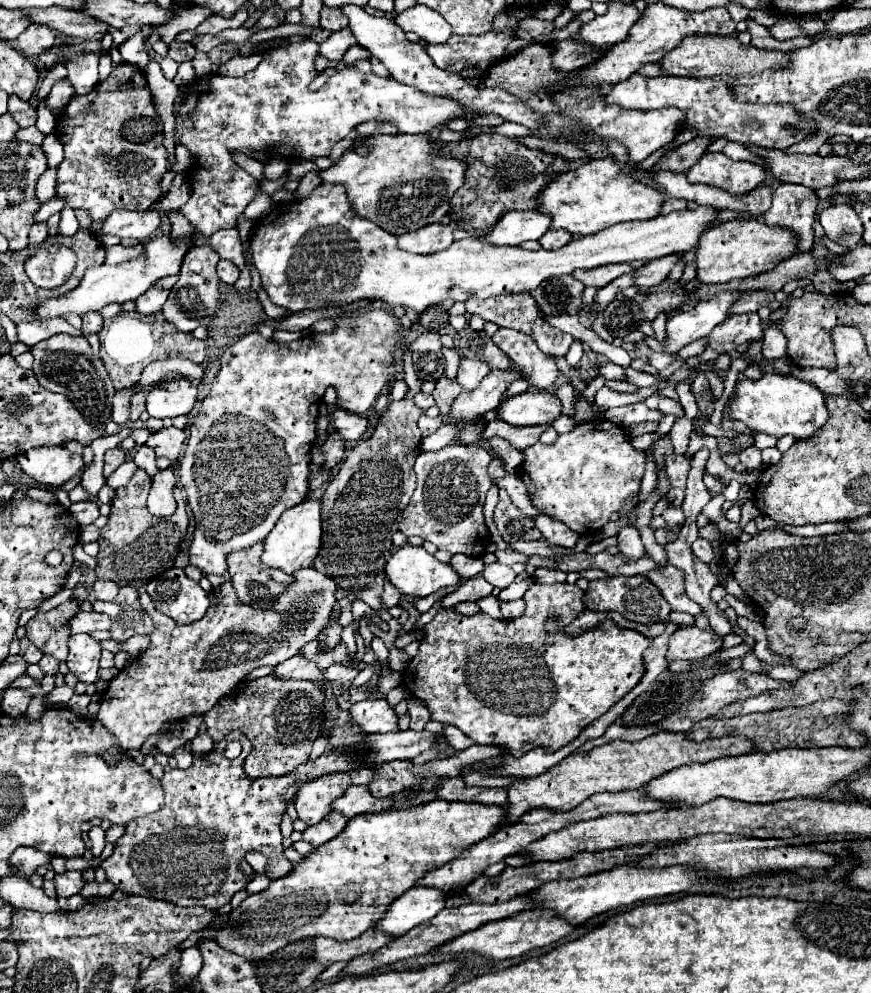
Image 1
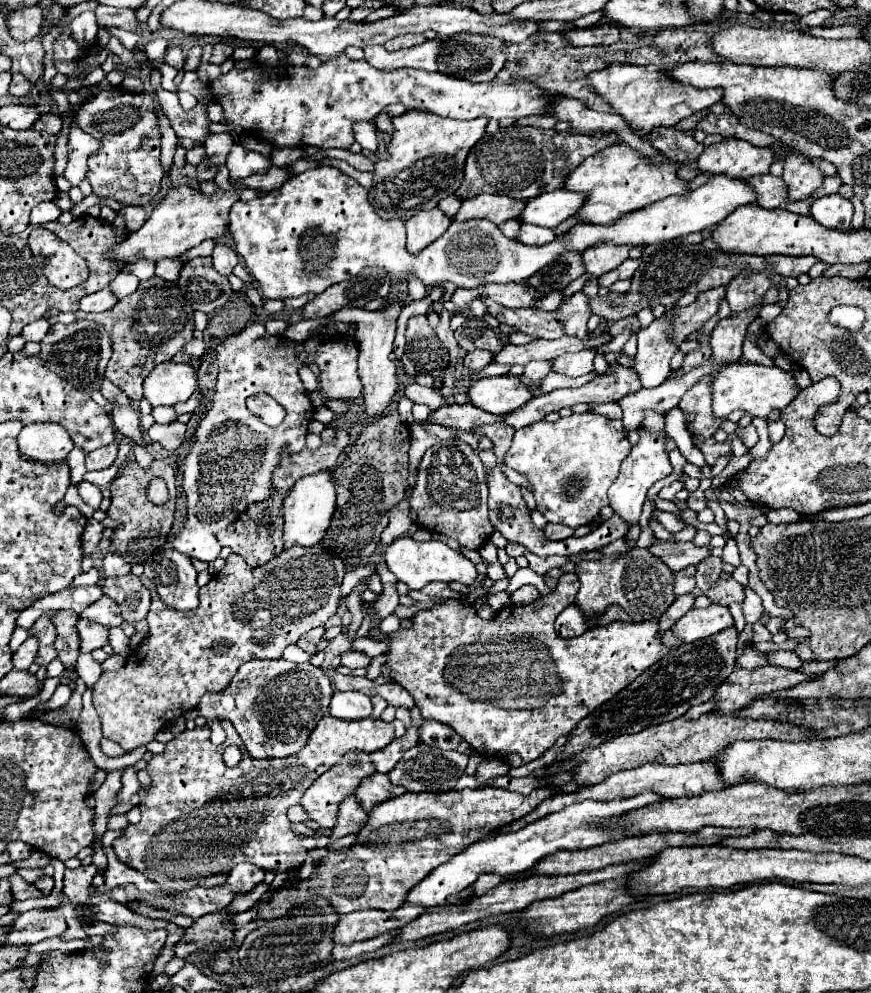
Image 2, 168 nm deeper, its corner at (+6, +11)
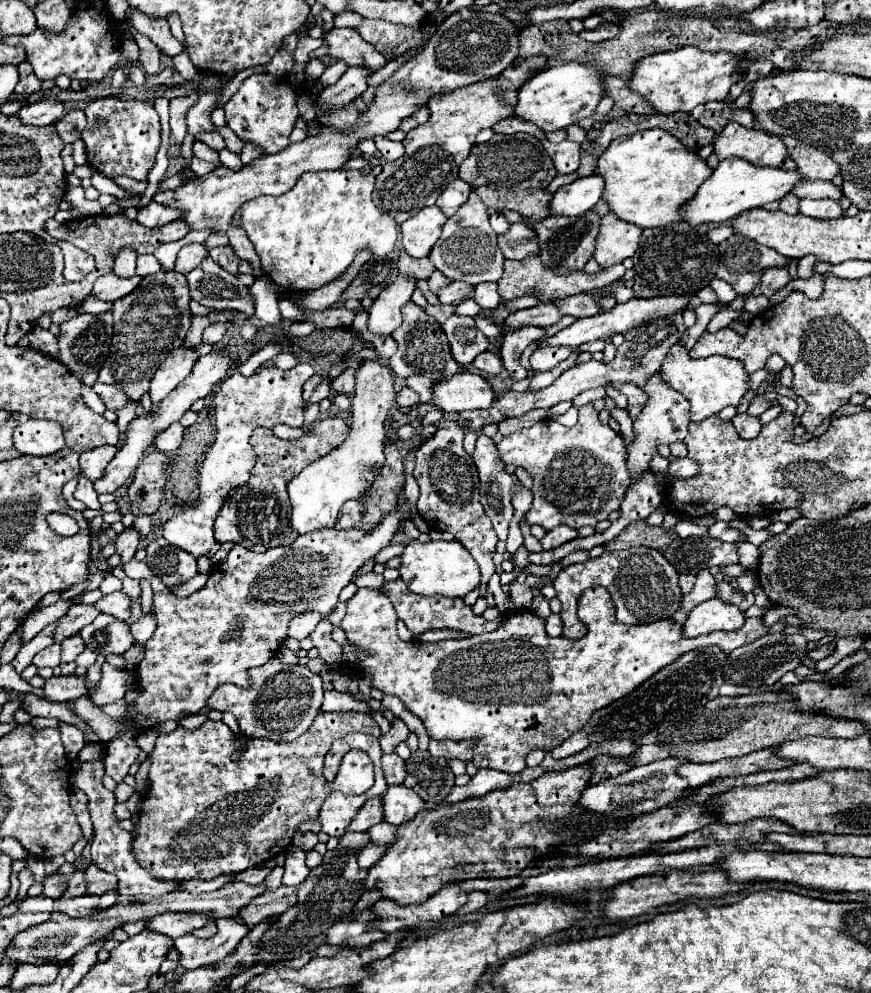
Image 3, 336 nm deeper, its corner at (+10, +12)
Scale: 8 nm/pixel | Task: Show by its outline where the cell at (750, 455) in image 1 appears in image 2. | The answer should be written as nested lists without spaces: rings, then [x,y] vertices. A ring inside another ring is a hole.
[[[748,425],[748,427],[738,427],[736,431],[734,431],[734,435],[748,447],[748,449],[752,449],[756,443],[758,443],[758,433],[756,433],[756,429],[754,429],[754,425]]]

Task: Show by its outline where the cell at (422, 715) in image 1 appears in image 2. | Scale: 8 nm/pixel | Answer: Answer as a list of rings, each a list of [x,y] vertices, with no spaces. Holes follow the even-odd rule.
[[[414,707],[412,709],[412,729],[408,729],[402,739],[396,739],[388,743],[384,749],[378,749],[372,753],[372,761],[376,761],[376,769],[380,773],[390,773],[394,765],[402,759],[402,755],[408,749],[412,749],[412,745],[418,745],[418,733],[416,733],[418,723],[422,723],[422,717],[420,717],[420,711]]]

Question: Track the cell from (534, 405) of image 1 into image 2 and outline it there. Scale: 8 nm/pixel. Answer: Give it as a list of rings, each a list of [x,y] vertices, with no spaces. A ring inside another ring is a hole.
[[[482,377],[466,387],[468,401],[488,413],[506,415],[532,399],[532,389],[518,377]]]

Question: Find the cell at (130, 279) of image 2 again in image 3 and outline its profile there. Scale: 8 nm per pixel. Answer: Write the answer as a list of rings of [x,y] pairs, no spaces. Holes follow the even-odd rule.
[[[124,248],[118,258],[116,258],[116,266],[114,272],[120,278],[132,278],[134,276],[134,268],[136,268],[136,254],[130,248]]]

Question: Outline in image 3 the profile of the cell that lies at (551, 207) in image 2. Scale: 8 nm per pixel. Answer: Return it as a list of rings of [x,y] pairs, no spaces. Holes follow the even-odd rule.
[[[596,174],[560,186],[548,204],[548,212],[550,216],[580,216],[594,208],[602,196],[602,188],[604,180]]]

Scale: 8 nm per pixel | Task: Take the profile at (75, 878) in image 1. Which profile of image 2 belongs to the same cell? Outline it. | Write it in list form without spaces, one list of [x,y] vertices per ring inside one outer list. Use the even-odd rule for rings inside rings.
[[[82,865],[78,869],[66,869],[64,875],[64,895],[76,905],[84,905],[88,899],[88,889],[92,887],[92,879],[98,873],[96,865]]]

